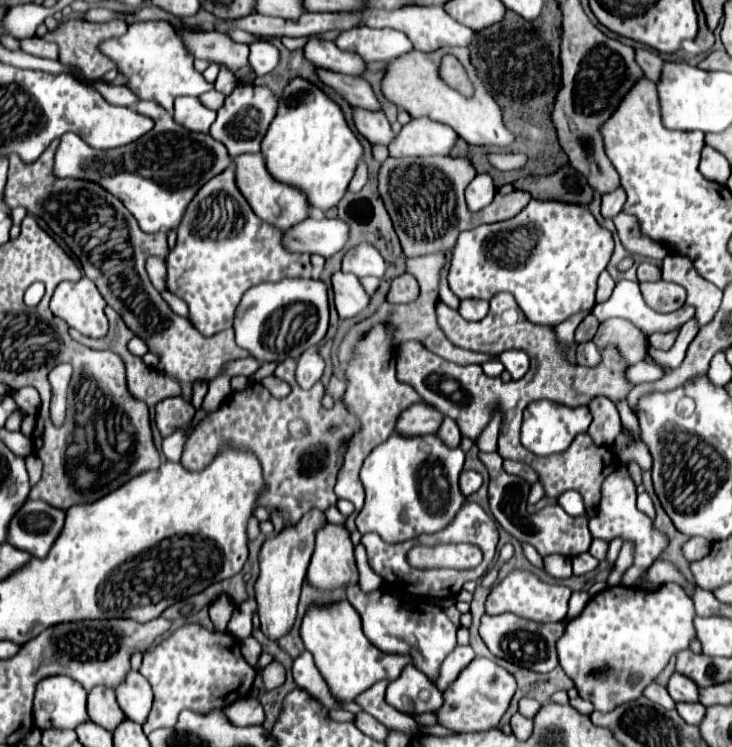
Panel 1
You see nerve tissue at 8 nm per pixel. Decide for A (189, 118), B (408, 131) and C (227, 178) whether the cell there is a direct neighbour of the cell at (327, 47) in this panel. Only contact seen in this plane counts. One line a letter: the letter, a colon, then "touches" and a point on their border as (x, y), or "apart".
A: apart
B: apart
C: apart

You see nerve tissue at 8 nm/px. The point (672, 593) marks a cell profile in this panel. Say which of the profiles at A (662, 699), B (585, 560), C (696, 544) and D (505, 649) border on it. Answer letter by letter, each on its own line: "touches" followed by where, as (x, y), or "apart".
A: touches (647, 687)
B: apart
C: apart
D: touches (557, 641)

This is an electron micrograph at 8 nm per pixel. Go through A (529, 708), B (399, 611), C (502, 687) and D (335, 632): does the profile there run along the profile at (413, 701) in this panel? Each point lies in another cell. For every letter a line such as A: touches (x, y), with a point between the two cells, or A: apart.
A: apart
B: touches (423, 672)
C: touches (442, 703)
D: touches (401, 672)

